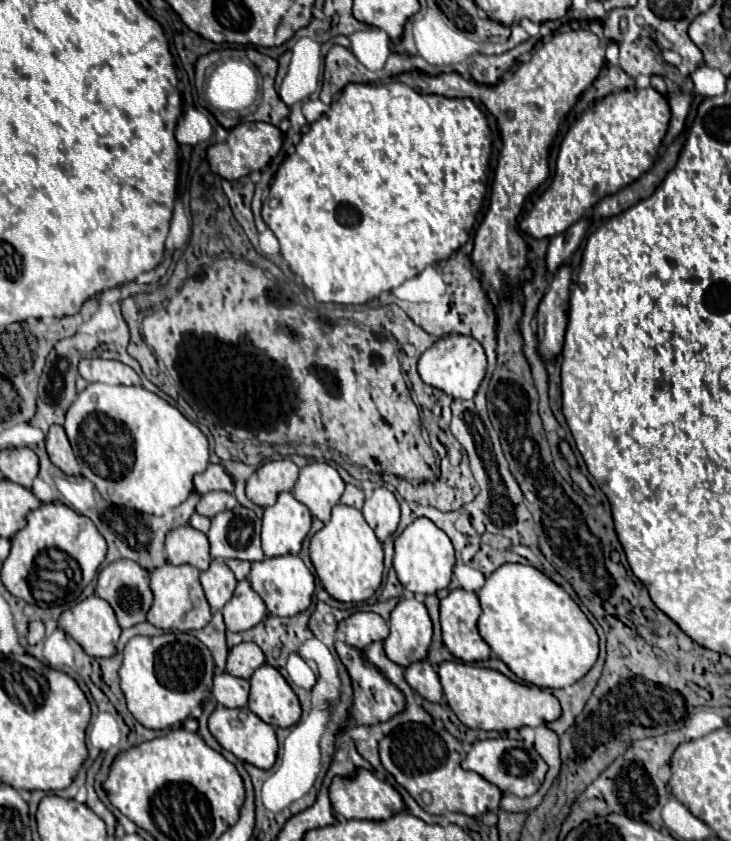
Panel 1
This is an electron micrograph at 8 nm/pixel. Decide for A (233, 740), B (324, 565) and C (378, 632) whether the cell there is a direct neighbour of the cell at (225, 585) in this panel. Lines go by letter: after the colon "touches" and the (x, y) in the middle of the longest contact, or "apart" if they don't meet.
A: apart
B: apart
C: apart

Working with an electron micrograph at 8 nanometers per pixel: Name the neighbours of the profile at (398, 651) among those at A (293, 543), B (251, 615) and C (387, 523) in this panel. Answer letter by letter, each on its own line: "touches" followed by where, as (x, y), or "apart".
A: apart
B: apart
C: apart

